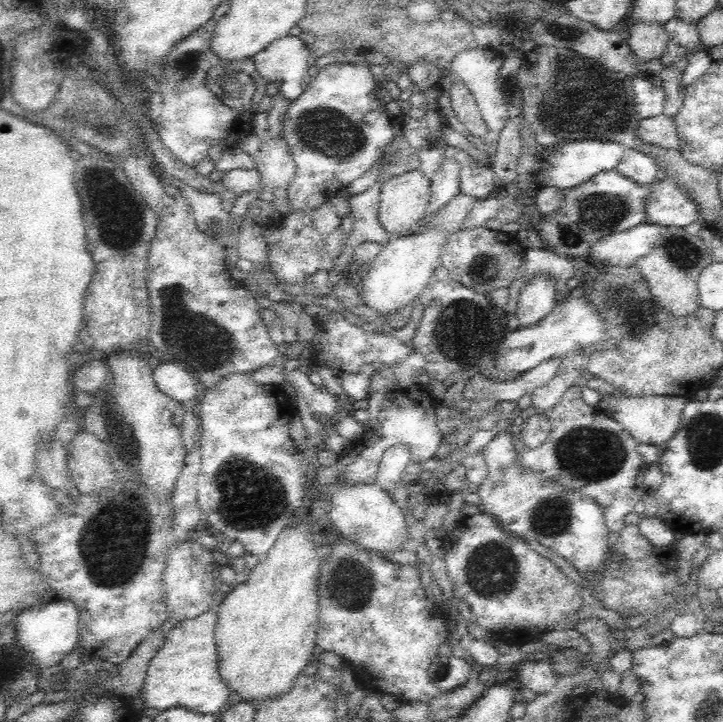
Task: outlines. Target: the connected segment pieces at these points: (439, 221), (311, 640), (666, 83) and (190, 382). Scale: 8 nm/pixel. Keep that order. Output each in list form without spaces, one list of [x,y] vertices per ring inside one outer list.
[[[458,192],[435,212],[430,228],[424,233],[412,233],[408,236],[392,237],[368,264],[368,274],[359,285],[361,304],[372,306],[378,315],[380,312],[393,312],[406,304],[411,304],[428,286],[434,268],[438,266],[439,253],[442,244],[448,236],[459,230],[461,222],[473,209],[476,198],[463,192]]]
[[[294,526],[284,529],[270,552],[248,572],[248,579],[234,585],[232,591],[222,600],[217,609],[218,621],[214,634],[218,646],[218,670],[220,678],[230,690],[238,692],[241,700],[252,704],[276,698],[287,693],[304,668],[315,661],[312,650],[317,646],[318,629],[318,574],[320,556],[313,544],[319,529],[308,526]]]
[[[688,50],[688,54],[684,55],[682,58],[679,58],[680,60],[676,60],[672,66],[664,67],[664,69],[658,75],[661,78],[661,86],[665,92],[665,102],[662,113],[670,118],[673,118],[673,116],[678,114],[678,111],[680,110],[685,97],[685,90],[687,89],[687,86],[683,82],[683,75],[687,66],[687,56],[690,55],[692,51],[693,50]]]
[[[160,364],[158,368],[153,368],[153,379],[158,390],[175,401],[188,402],[196,396],[194,376],[178,364]]]

